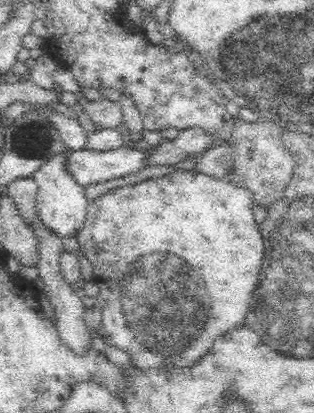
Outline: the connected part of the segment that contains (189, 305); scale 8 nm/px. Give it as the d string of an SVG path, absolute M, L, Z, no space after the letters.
M184 169L172 171L164 176L153 177L134 185L112 189L90 202L86 218L83 220L76 238L81 252L93 264L92 281L98 285L97 304L103 313L102 327L98 332L101 333L106 344L126 351L130 355L130 359L136 361L142 368L155 368L160 364L192 365L200 356L210 351L211 345L218 336L228 332L231 328L244 326L254 289L259 285L264 255L267 252L266 242L256 224L254 213L252 213L254 205L251 190L199 173L197 170L185 171Z

